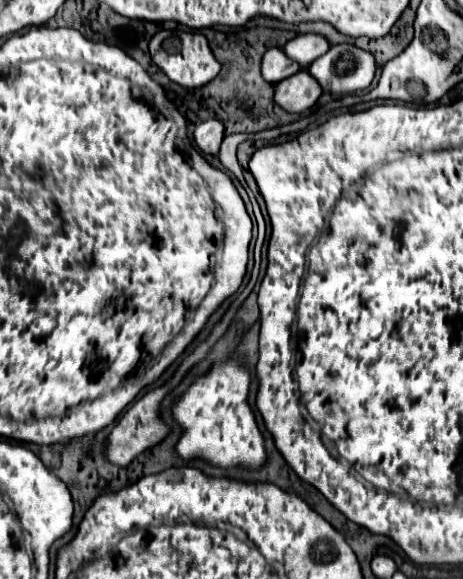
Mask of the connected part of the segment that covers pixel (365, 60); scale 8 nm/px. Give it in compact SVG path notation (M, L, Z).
M348 43L330 47L324 57L318 57L308 67L308 73L320 83L324 93L340 95L366 89L374 79L374 71L372 55Z

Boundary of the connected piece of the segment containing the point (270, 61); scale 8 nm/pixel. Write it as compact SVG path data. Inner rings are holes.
M268 49L262 57L262 77L268 83L278 83L300 71L298 63L292 63L282 49Z

